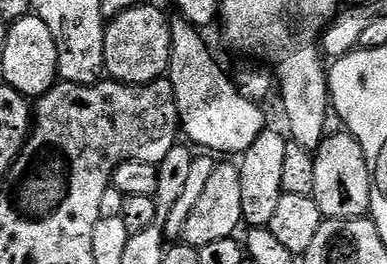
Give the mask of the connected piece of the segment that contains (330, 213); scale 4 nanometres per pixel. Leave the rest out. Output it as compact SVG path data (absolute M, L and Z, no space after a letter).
M348 132L328 135L318 149L313 151L316 164L316 188L313 198L320 208L323 219L364 218L370 213L370 162L358 139Z

